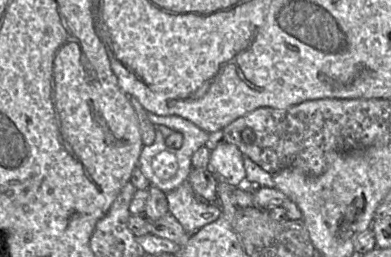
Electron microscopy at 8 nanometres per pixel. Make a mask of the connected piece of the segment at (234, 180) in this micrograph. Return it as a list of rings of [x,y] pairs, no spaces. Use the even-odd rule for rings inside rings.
[[[225,142],[211,150],[209,169],[232,186],[243,186],[246,184],[243,156],[236,145]]]

